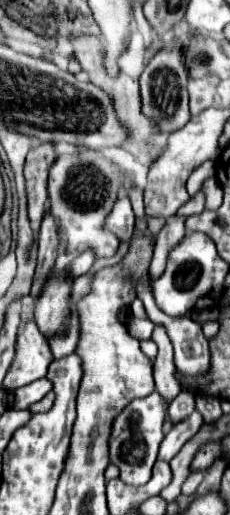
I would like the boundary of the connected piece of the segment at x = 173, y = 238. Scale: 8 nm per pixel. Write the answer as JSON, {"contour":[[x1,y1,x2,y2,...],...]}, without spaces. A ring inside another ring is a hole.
{"contour":[[170,216,166,220,166,226,156,236,156,246,154,246,152,262,148,266,148,274,150,274,150,280,152,282,156,278,160,278,160,274,164,274,164,266,166,266,166,260,168,260,170,250,176,248,184,236,186,236,184,234,184,218]]}

